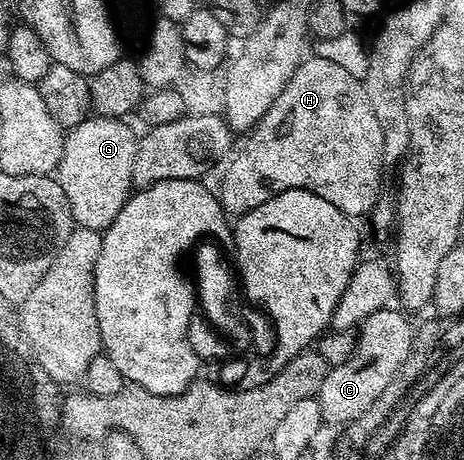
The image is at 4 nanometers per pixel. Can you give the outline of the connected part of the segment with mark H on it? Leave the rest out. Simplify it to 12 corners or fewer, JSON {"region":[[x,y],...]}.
{"region":[[317,56],[222,178],[227,215],[282,190],[379,205],[365,85]]}

